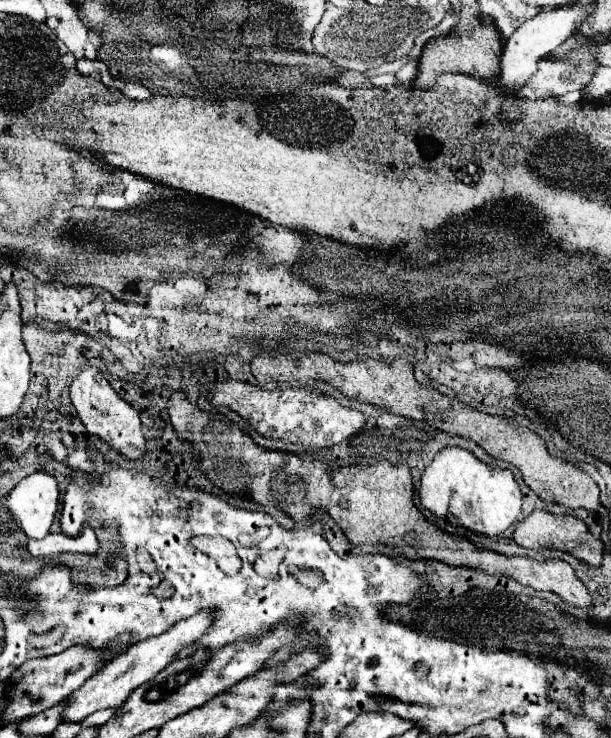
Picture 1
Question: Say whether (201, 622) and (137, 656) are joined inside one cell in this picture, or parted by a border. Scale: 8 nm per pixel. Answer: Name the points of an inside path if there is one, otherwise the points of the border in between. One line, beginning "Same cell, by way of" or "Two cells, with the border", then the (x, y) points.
Same cell, by way of (169, 639)

